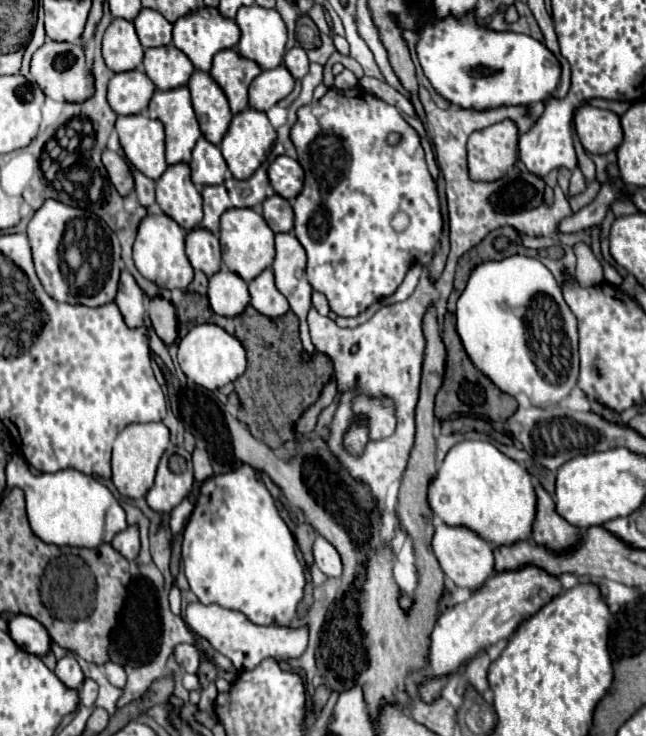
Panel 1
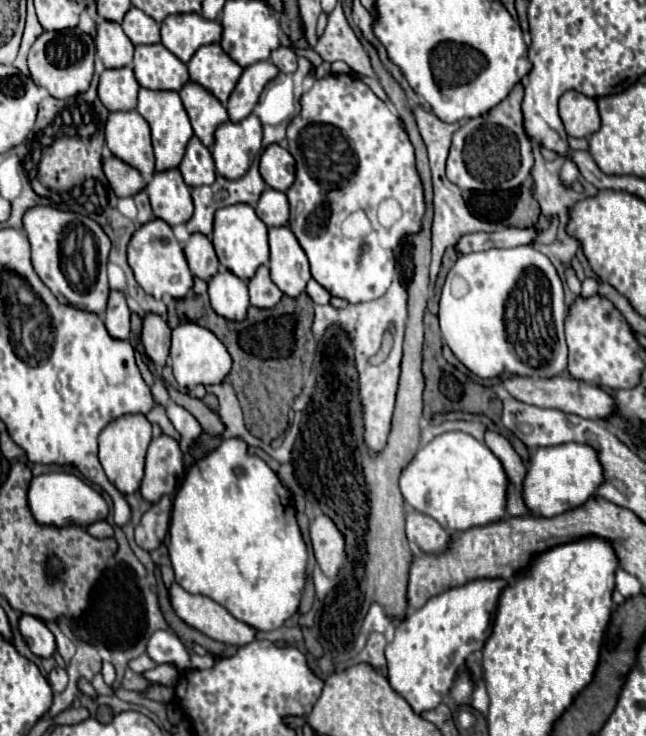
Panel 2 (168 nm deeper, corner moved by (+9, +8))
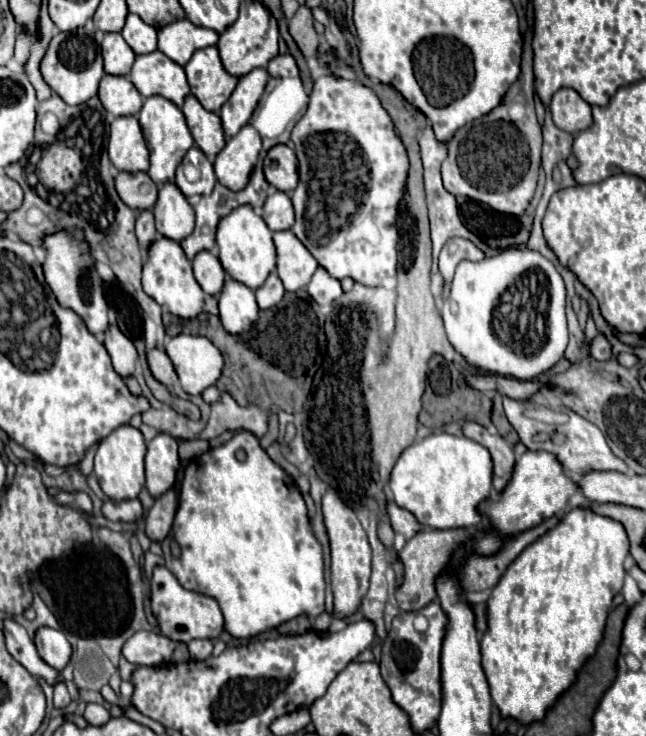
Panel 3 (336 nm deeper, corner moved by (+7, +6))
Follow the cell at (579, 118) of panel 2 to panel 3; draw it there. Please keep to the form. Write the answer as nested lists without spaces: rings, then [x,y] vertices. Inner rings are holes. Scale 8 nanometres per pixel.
[[[560,88],[552,96],[548,108],[550,108],[554,124],[568,134],[580,132],[588,128],[588,124],[592,124],[590,104],[582,100],[580,94],[572,88]]]

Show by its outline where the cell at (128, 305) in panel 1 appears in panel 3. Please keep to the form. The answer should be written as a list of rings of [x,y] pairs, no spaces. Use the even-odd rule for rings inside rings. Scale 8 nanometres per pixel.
[[[110,326],[108,332],[104,332],[104,346],[110,354],[110,360],[112,360],[112,366],[114,370],[122,376],[122,378],[128,378],[134,374],[134,364],[136,364],[136,348],[132,344],[130,338],[126,338],[118,326]]]

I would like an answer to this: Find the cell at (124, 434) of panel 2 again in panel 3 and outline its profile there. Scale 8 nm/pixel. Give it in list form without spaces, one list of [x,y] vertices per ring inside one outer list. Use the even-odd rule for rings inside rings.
[[[128,424],[116,428],[100,442],[94,458],[94,474],[98,478],[102,492],[110,500],[128,500],[140,494],[144,486],[144,454],[146,454],[146,444],[142,432]]]

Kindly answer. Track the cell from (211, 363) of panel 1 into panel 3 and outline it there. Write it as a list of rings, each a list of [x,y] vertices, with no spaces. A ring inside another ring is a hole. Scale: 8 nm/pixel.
[[[178,334],[166,342],[164,350],[188,394],[202,394],[206,388],[214,386],[222,374],[222,354],[204,336]]]

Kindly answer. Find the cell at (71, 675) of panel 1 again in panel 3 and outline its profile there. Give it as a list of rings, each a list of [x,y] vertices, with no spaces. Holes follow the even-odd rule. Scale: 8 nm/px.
[[[64,684],[54,686],[54,708],[66,708],[70,704],[70,694]]]

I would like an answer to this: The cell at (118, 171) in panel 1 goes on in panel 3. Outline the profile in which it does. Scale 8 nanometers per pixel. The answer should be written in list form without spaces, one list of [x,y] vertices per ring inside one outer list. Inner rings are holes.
[[[120,172],[116,192],[132,210],[150,210],[158,200],[158,188],[146,172]]]

